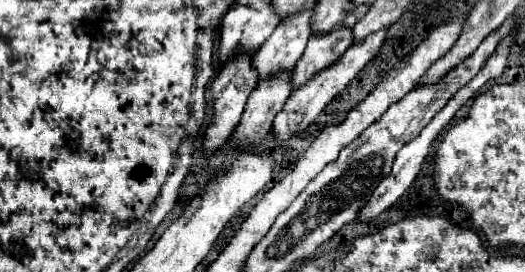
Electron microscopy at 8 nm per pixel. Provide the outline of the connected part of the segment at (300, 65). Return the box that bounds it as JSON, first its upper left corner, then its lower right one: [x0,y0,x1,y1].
[294,27,352,89]

